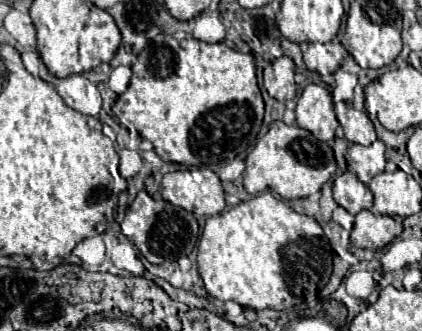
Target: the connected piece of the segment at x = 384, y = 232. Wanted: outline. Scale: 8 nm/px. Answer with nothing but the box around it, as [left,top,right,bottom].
[352,211,402,249]

